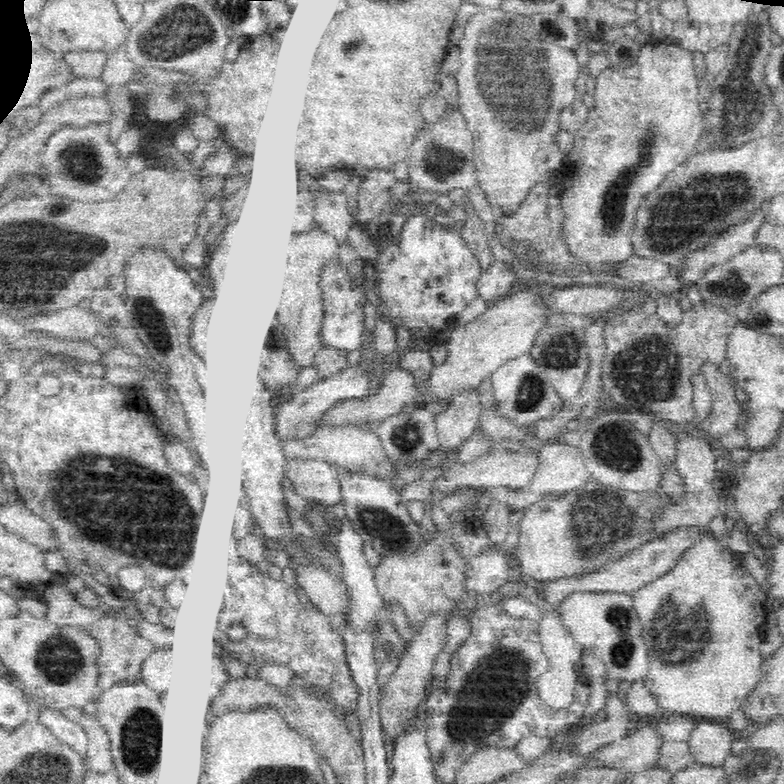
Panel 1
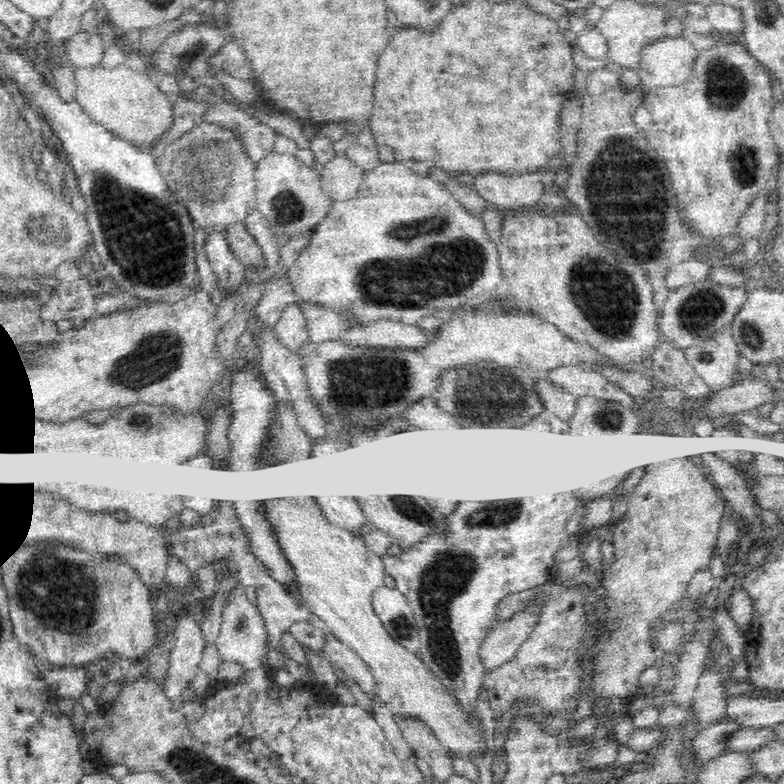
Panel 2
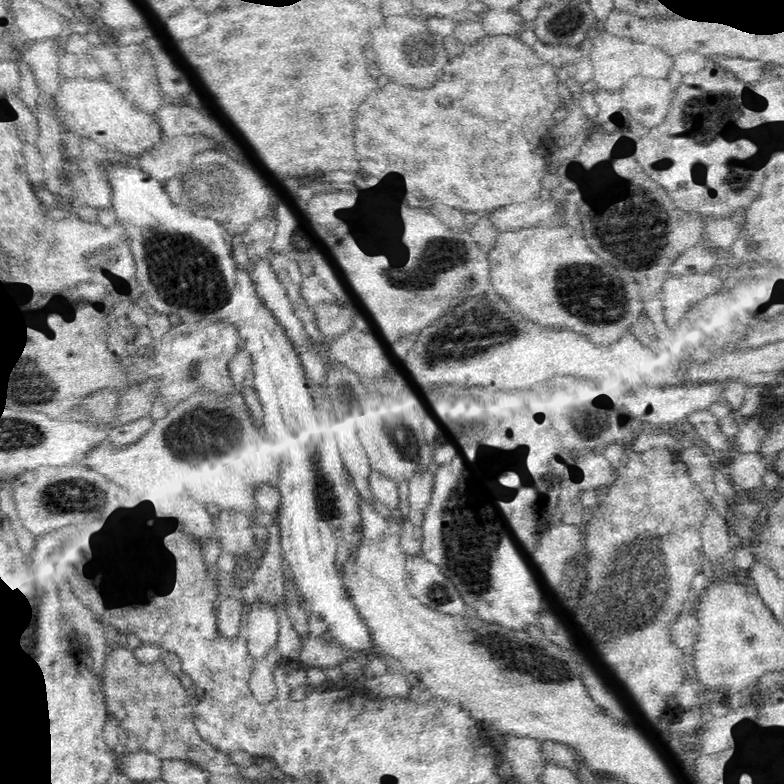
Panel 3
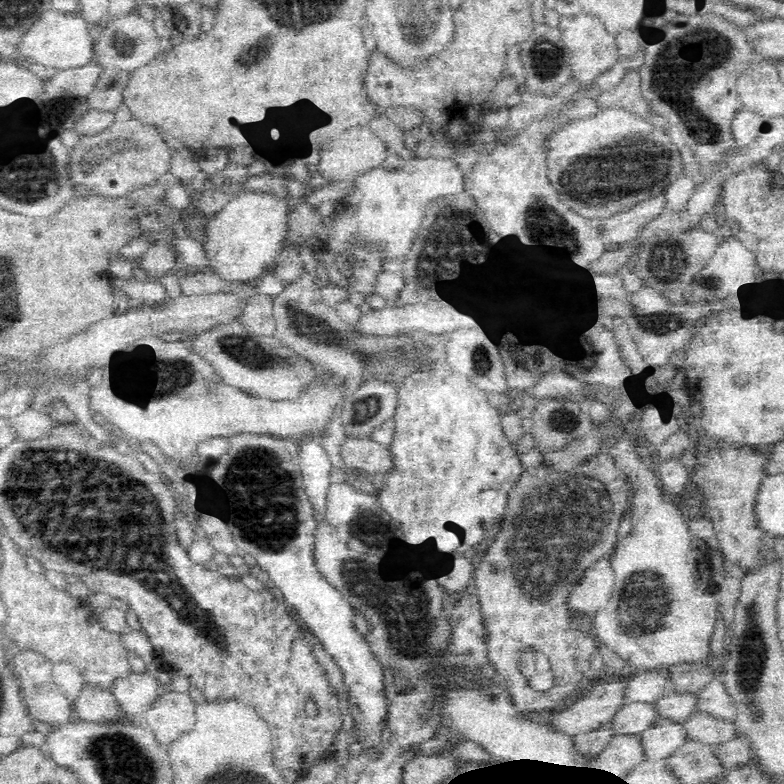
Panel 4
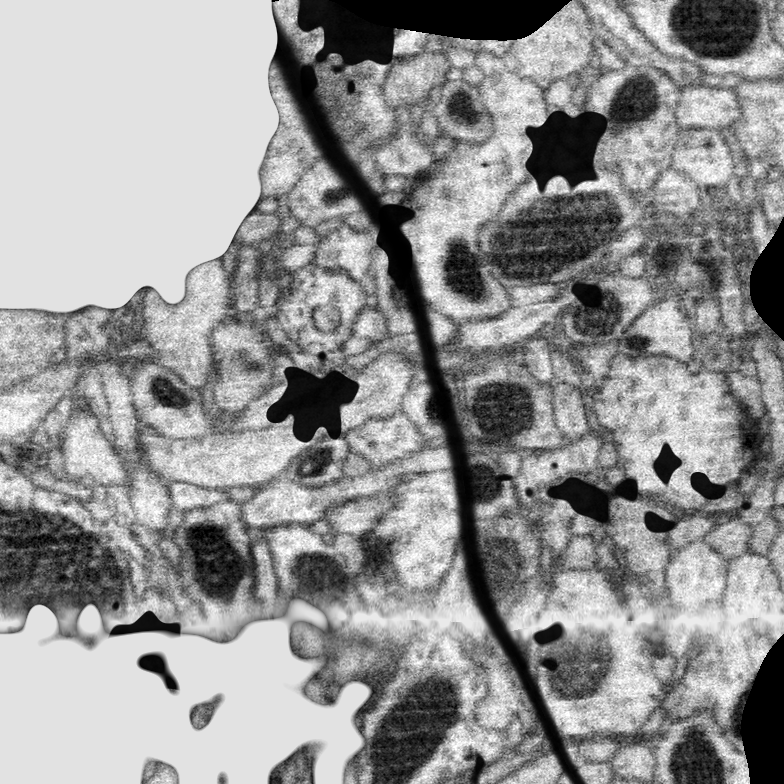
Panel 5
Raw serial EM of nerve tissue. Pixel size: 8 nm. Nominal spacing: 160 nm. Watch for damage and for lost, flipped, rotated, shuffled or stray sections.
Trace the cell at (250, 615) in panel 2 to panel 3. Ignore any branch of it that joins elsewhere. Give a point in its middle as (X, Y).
(261, 628)

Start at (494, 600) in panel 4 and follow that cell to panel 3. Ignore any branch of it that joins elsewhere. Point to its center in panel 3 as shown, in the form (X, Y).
(643, 544)

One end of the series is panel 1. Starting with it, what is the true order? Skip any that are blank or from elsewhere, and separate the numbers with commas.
1, 5, 4, 3, 2

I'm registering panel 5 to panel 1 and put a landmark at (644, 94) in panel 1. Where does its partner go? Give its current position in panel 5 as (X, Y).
(481, 123)

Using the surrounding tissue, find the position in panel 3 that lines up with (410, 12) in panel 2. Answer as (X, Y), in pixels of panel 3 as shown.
(401, 64)

